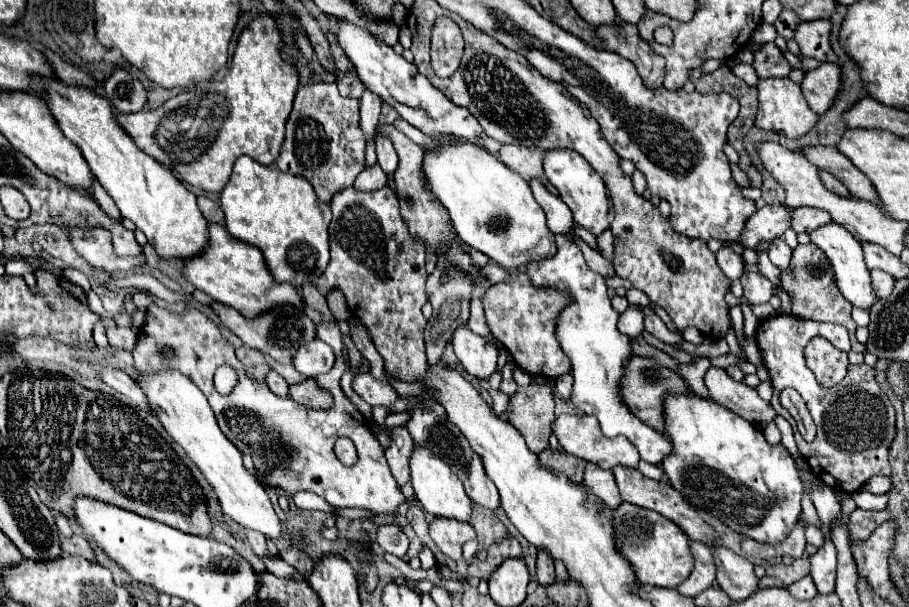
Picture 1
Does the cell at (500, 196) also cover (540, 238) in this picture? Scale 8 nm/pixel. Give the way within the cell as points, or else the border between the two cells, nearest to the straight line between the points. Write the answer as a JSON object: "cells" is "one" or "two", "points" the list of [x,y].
{"cells":"one","points":[[526,217]]}

